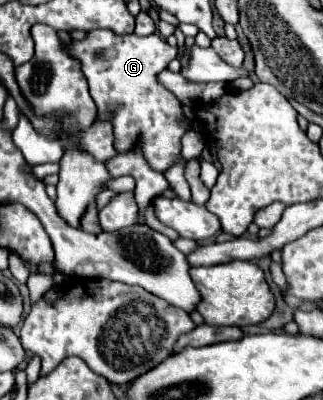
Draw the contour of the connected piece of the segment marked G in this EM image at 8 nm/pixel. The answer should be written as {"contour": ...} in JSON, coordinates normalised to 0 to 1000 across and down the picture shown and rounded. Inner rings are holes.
{"contour":[[[282,75],[257,100],[220,100],[214,110],[201,110],[201,125],[220,145],[238,145],[251,155],[251,175],[276,205],[276,230],[300,260],[300,295],[337,295],[337,305],[350,305],[362,385],[387,385],[424,370],[437,355],[437,385],[474,425],[517,430],[529,415],[560,405],[560,345],[573,335],[567,315],[554,310],[567,295],[560,255],[486,205],[486,185],[511,175],[536,145],[548,145],[548,120],[529,120],[498,90],[480,85],[368,90],[344,75]]]}

